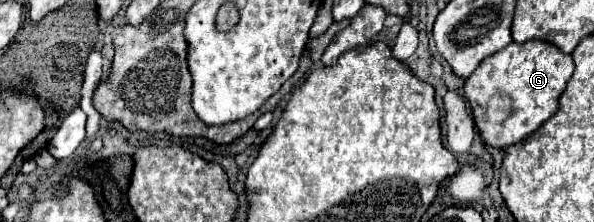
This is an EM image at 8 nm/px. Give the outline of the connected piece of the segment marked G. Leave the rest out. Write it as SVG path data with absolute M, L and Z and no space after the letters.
M547 41L511 43L499 53L483 59L463 87L483 143L495 149L507 149L537 131L557 113L559 97L573 71L575 65L571 55Z

